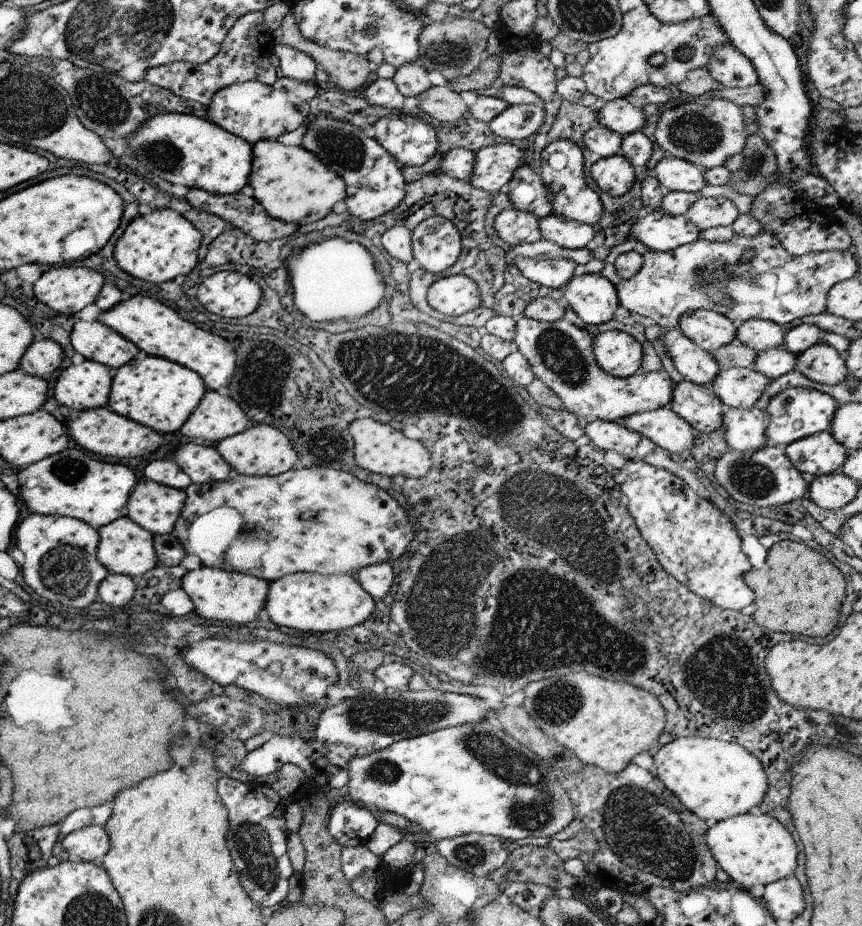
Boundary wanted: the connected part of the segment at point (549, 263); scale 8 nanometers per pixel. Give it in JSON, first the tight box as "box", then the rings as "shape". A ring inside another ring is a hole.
{"box":[512,257,579,292],"shape":[[[526,257],[512,258],[518,270],[536,285],[554,288],[558,292],[578,272],[579,266],[566,259],[542,260]]]}

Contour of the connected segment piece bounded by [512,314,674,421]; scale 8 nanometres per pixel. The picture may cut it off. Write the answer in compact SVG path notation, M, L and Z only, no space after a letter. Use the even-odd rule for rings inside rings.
M522 314L518 317L515 326L513 340L517 350L530 363L536 377L561 400L564 408L573 412L579 419L612 421L626 418L634 413L653 411L664 405L669 405L672 398L674 382L669 378L665 370L649 372L648 374L636 374L621 379L612 376L602 370L596 362L593 353L593 337L587 330L578 328L565 318L554 322L539 321Z

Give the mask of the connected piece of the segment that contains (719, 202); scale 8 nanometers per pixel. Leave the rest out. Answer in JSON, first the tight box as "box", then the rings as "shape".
{"box":[685,197,739,231],"shape":[[[702,197],[694,202],[685,215],[703,231],[710,227],[730,227],[739,213],[736,205],[726,197]]]}

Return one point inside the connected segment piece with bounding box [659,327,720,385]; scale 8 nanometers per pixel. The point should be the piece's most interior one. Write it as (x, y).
(695, 364)

